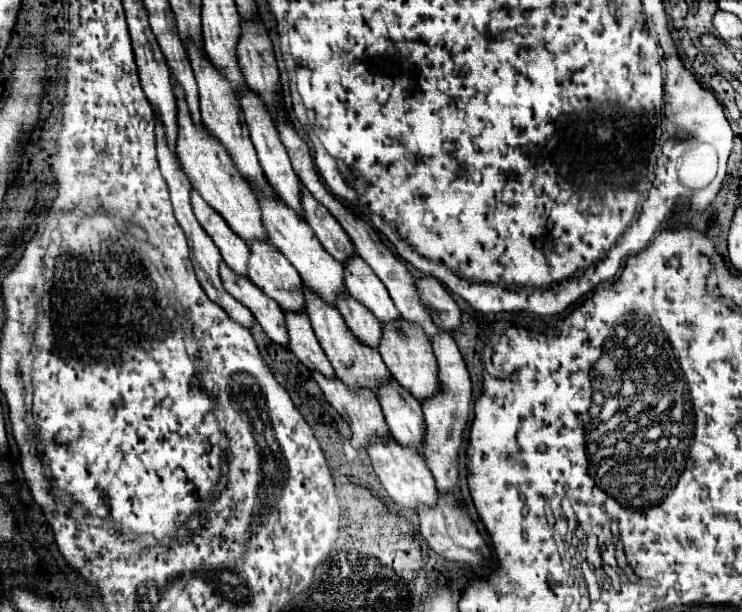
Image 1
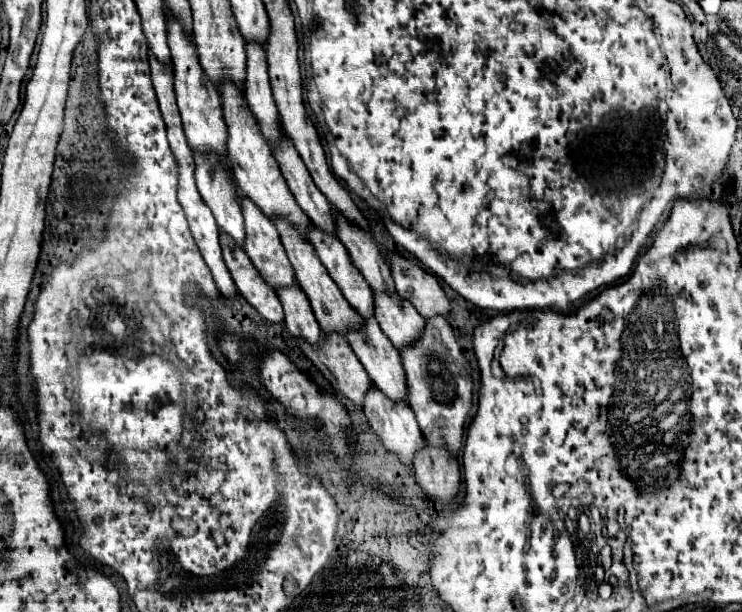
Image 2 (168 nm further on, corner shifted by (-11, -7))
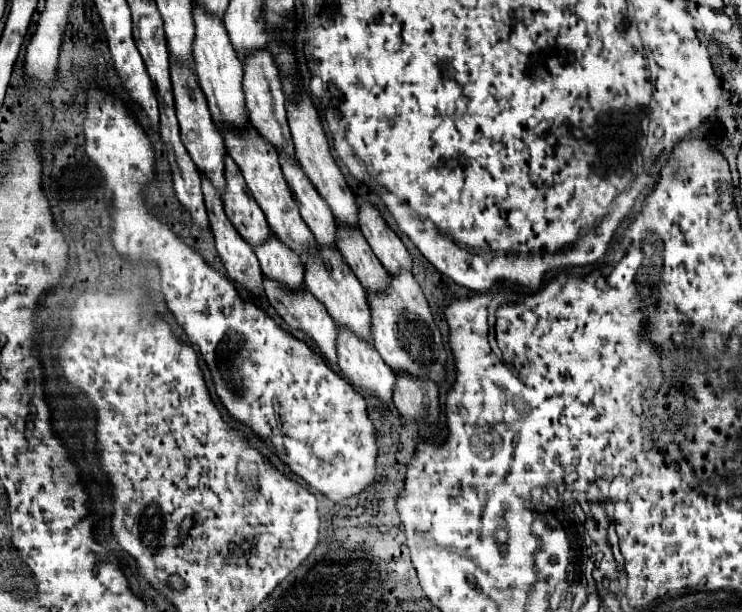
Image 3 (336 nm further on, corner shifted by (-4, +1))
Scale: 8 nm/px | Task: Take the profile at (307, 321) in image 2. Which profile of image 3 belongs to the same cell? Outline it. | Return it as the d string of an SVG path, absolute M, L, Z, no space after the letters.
M271 235L267 245L259 245L259 249L255 249L255 255L267 277L283 281L293 291L303 289L303 261L299 261L299 255L291 253L283 241L275 241Z

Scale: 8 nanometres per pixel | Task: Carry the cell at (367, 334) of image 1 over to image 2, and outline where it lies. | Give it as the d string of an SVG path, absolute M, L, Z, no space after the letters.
M310 229L310 241L328 269L328 275L334 279L346 301L358 311L360 317L372 319L374 317L374 293L366 285L364 277L354 269L344 245L340 245L338 237L330 237L320 229Z

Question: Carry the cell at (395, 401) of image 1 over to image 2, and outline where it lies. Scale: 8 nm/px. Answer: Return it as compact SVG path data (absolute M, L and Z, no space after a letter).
M368 319L366 327L358 333L350 333L348 339L374 385L392 401L408 401L408 383L402 359L378 329L376 319Z

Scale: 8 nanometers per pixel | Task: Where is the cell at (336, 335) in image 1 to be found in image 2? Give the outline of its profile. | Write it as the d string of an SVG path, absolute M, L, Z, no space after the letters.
M276 219L274 225L276 225L276 229L278 229L280 237L282 237L282 243L284 243L284 249L288 253L288 259L290 259L294 271L296 271L296 281L298 281L300 289L306 293L306 297L308 297L308 301L312 305L312 311L314 311L314 315L316 315L316 319L318 319L318 323L322 327L322 333L324 335L336 333L336 335L346 337L350 331L360 331L364 327L362 317L344 301L342 293L338 291L336 283L326 273L326 267L320 263L320 259L314 253L314 249L310 245L306 245L306 241L302 241L298 231L292 225L288 225L286 221Z

